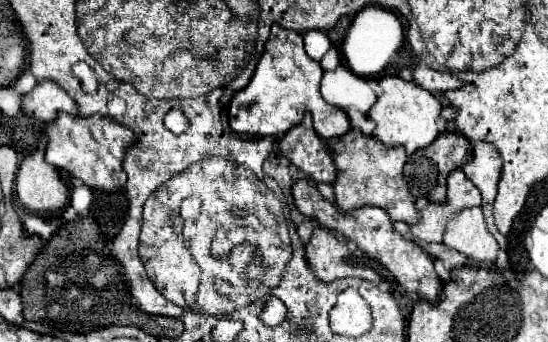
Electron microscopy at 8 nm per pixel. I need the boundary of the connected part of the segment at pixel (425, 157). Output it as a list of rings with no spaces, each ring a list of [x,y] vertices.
[[[454,131],[440,133],[426,149],[412,153],[404,167],[404,175],[410,183],[410,191],[414,197],[426,197],[430,201],[444,201],[446,199],[446,177],[450,171],[458,169],[466,161],[470,161],[472,143]]]

